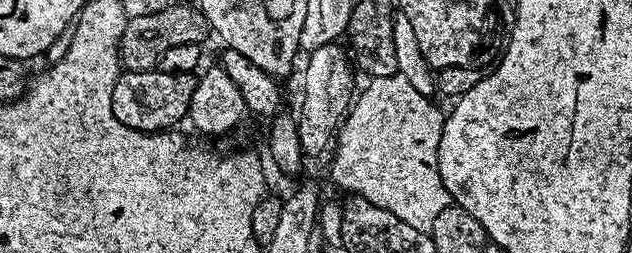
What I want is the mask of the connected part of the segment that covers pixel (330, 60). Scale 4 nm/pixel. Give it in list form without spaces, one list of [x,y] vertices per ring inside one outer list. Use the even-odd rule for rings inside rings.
[[[331,42],[323,47],[310,50],[308,54],[309,59],[303,73],[301,111],[297,113],[297,123],[298,139],[301,141],[304,156],[309,159],[319,156],[328,144],[328,147],[332,144],[355,97],[355,90],[353,91],[355,71],[348,52],[345,49],[343,51],[340,47],[341,45],[338,42]]]

